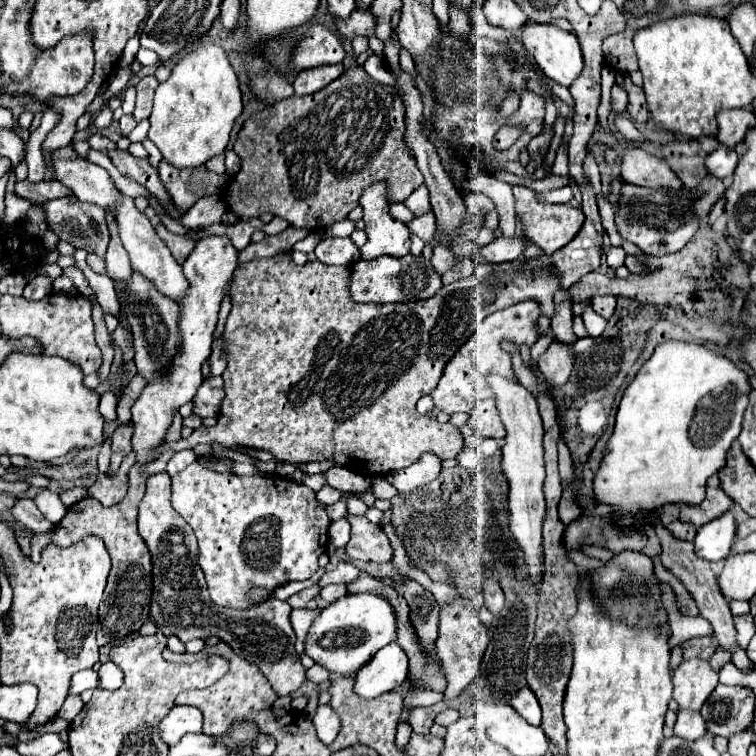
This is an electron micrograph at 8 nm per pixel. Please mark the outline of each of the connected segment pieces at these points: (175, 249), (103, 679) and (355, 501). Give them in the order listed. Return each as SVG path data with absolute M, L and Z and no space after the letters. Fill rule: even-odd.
M159 223L159 225L155 227L155 231L157 231L157 235L165 241L165 245L171 249L171 253L173 253L173 257L175 257L177 263L183 263L183 261L187 259L187 255L189 255L189 253L193 251L193 247L195 247L195 241L193 241L193 239L181 237L181 235L175 235L175 233L167 231L163 223Z
M107 661L99 669L99 689L109 689L115 691L123 685L123 671L113 665L113 661Z
M349 493L349 495L343 497L341 501L347 503L347 509L349 509L351 515L365 515L365 511L367 511L367 505L365 505L365 501L361 499L359 493Z

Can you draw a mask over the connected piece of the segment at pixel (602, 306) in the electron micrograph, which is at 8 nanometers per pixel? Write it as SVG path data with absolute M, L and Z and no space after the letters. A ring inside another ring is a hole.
M603 295L603 297L593 297L593 309L603 317L603 319L609 319L615 311L615 297L613 295Z

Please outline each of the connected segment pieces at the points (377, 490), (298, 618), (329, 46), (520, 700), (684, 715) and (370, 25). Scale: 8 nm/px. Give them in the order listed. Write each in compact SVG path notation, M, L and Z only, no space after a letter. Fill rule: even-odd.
M384 477L372 479L372 492L378 499L390 500L398 494L398 491Z
M293 609L291 611L291 625L293 625L293 631L297 635L297 641L295 641L295 651L297 655L303 653L303 641L305 641L305 635L307 635L307 629L311 627L313 619L321 613L321 609L315 609L315 611L309 611L309 609Z
M313 25L299 47L293 53L295 67L299 69L309 69L309 67L319 67L319 65L329 65L329 63L339 63L343 61L345 51L331 31L327 31L323 25Z
M529 687L515 691L511 695L509 703L511 703L513 709L517 709L521 713L521 717L525 721L529 721L531 725L541 725L541 707L539 707L537 697L533 695L533 691Z
M679 711L675 723L675 735L685 741L697 741L707 733L705 721L697 711Z
M355 9L349 17L333 19L333 21L337 25L337 31L347 39L353 39L355 35L371 37L375 35L375 27L377 27L377 19L371 9Z

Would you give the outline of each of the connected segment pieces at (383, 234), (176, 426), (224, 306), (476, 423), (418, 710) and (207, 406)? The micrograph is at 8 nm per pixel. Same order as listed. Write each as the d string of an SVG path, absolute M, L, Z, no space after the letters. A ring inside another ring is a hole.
M385 183L369 185L359 197L363 207L363 221L367 231L367 243L361 247L363 259L375 259L381 255L403 257L411 247L411 231L405 223L389 213L389 197Z
M179 413L175 415L175 419L173 419L173 423L171 423L165 439L167 439L169 443L175 443L175 441L181 439L181 415L179 415Z
M228 294L221 304L221 309L218 314L217 331L215 331L215 337L219 337L219 335L222 334L231 307L231 297Z
M485 399L471 409L469 427L479 437L493 437L493 439L503 439L505 437L505 429L503 429L501 417L497 413L495 399Z
M437 703L437 705L429 705L429 707L415 707L411 709L411 715L409 715L409 721L411 721L411 727L415 733L429 733L431 725L433 725L433 719L445 711L447 705L445 703Z
M221 377L205 379L193 399L193 413L199 417L217 417L223 395L225 393L223 393L223 379Z

